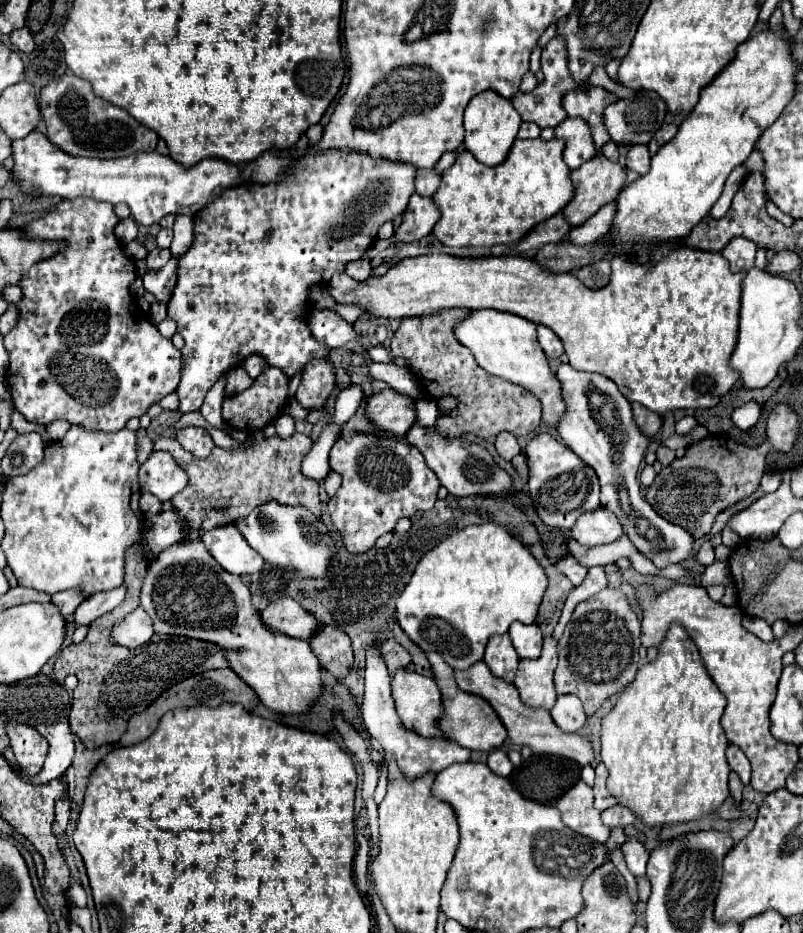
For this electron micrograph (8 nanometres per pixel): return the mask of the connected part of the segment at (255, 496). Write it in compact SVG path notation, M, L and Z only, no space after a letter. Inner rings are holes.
M262 431L254 433L252 439L256 441L254 449L224 451L214 447L206 459L196 459L186 453L174 437L160 437L154 441L154 449L168 451L188 473L186 489L172 497L172 509L178 513L186 527L186 543L200 539L214 527L236 523L266 499L276 499L286 505L304 505L314 515L322 515L318 481L312 481L300 473L300 461L312 447L312 439L302 433L294 433L290 439L280 439L278 435L264 437Z

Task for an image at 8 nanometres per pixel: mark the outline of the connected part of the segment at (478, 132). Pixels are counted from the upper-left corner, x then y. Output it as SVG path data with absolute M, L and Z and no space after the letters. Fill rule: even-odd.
M496 91L478 93L476 97L472 97L472 101L468 103L468 107L464 111L465 149L468 149L480 163L484 163L488 167L500 165L506 159L506 155L516 139L518 127L520 127L520 115L512 107L510 99L500 97Z

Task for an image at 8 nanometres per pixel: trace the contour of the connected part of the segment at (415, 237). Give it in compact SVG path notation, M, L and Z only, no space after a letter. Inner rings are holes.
M412 195L408 209L402 215L402 223L398 227L398 231L394 233L394 237L390 237L392 243L412 243L412 241L420 241L422 237L426 237L432 227L436 225L440 213L432 203L432 197L420 197L420 195Z

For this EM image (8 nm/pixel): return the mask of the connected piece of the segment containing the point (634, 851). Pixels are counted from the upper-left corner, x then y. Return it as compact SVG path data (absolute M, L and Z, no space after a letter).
M628 839L622 845L622 855L628 865L628 871L634 877L644 877L646 875L646 863L648 863L648 851L638 839Z

